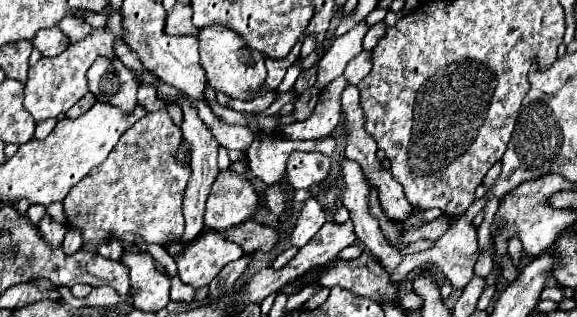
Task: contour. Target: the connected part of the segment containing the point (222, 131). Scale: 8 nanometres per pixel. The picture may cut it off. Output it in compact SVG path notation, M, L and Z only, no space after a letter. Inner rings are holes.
M192 101L192 105L198 109L200 119L206 123L208 129L211 130L212 135L218 139L220 145L224 145L226 149L238 149L244 151L250 147L254 135L250 133L250 129L246 127L238 127L238 125L228 125L222 117L216 117L210 109L208 103L196 103Z

